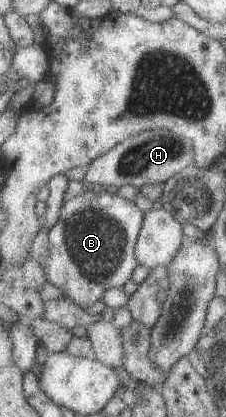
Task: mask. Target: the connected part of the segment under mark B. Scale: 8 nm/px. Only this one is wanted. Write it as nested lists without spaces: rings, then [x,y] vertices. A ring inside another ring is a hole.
[[[101,188],[64,202],[60,210],[60,219],[50,234],[50,257],[45,266],[48,283],[62,289],[64,298],[72,299],[78,307],[88,311],[96,301],[104,299],[104,293],[109,289],[122,287],[132,279],[134,269],[140,265],[136,246],[144,225],[145,213],[133,201]]]

